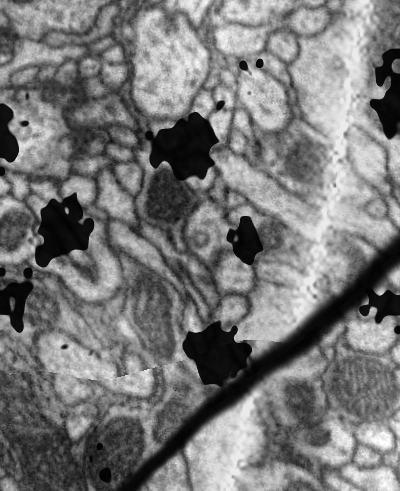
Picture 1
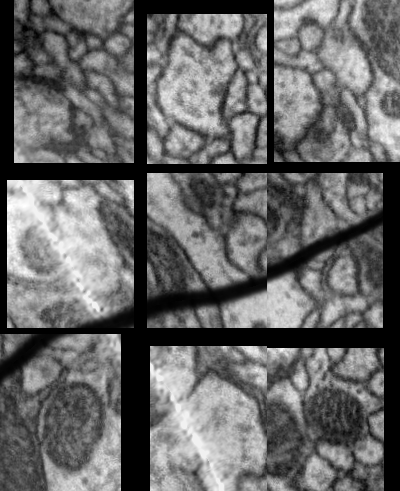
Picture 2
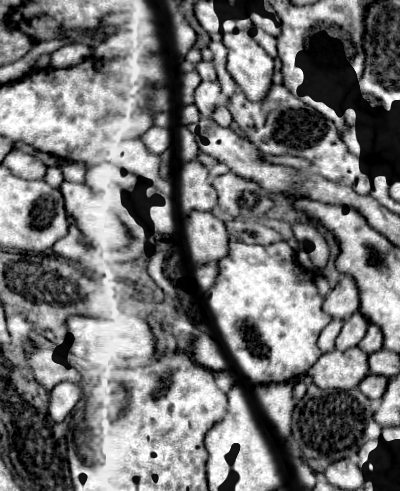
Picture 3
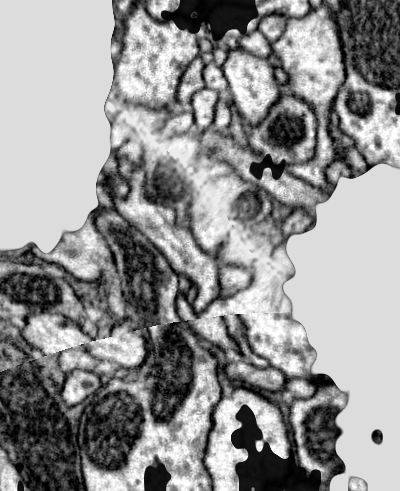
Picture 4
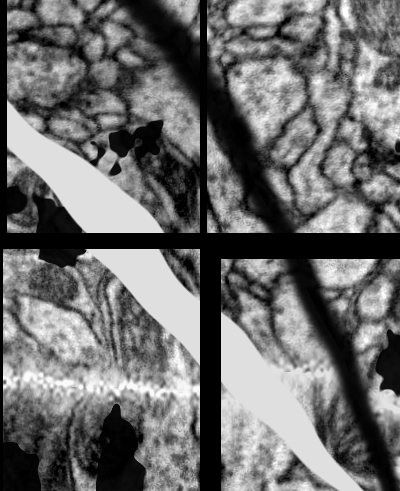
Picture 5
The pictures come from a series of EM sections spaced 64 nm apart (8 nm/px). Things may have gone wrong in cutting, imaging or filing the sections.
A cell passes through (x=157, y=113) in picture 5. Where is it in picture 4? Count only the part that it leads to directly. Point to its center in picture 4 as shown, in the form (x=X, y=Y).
(x=159, y=224)

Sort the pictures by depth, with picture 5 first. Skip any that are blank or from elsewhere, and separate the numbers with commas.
5, 2, 4, 1, 3

